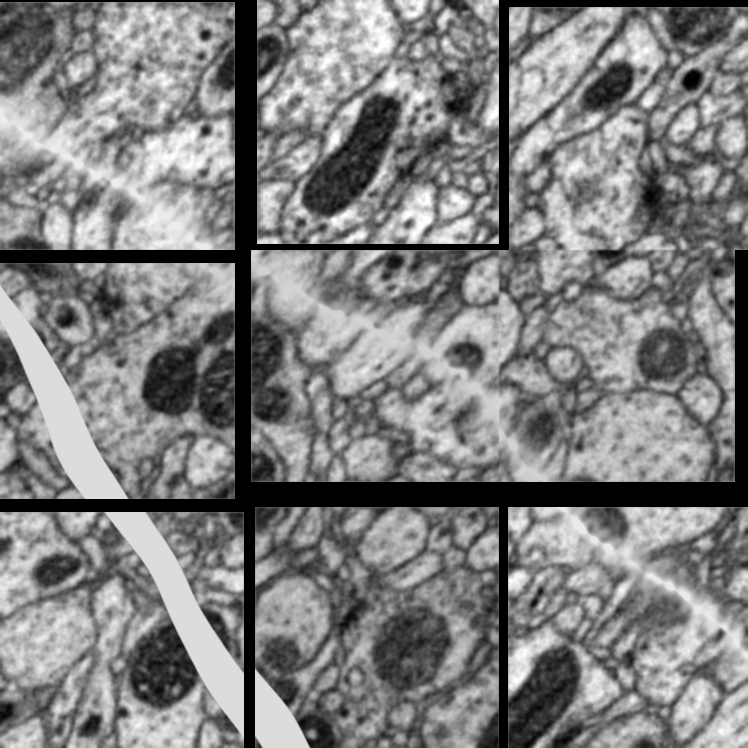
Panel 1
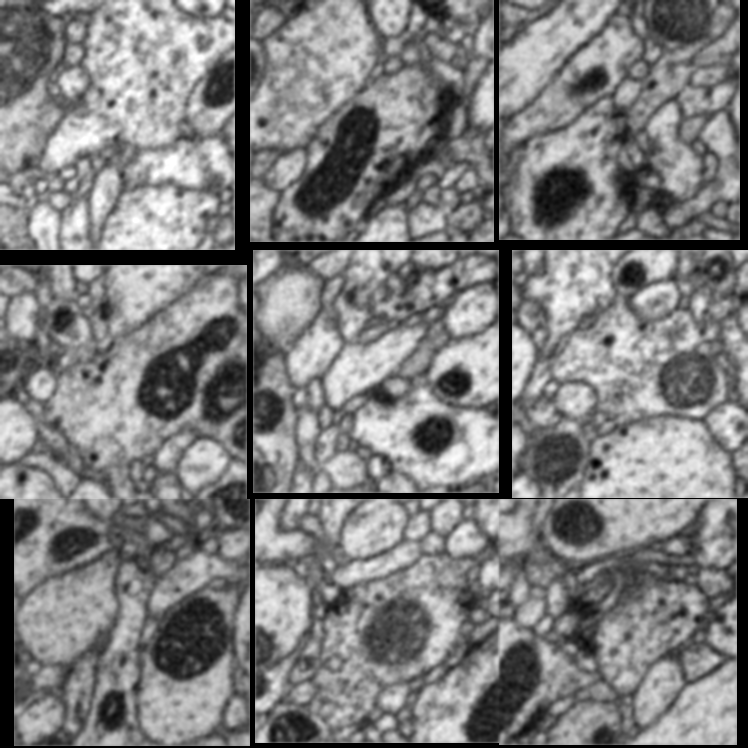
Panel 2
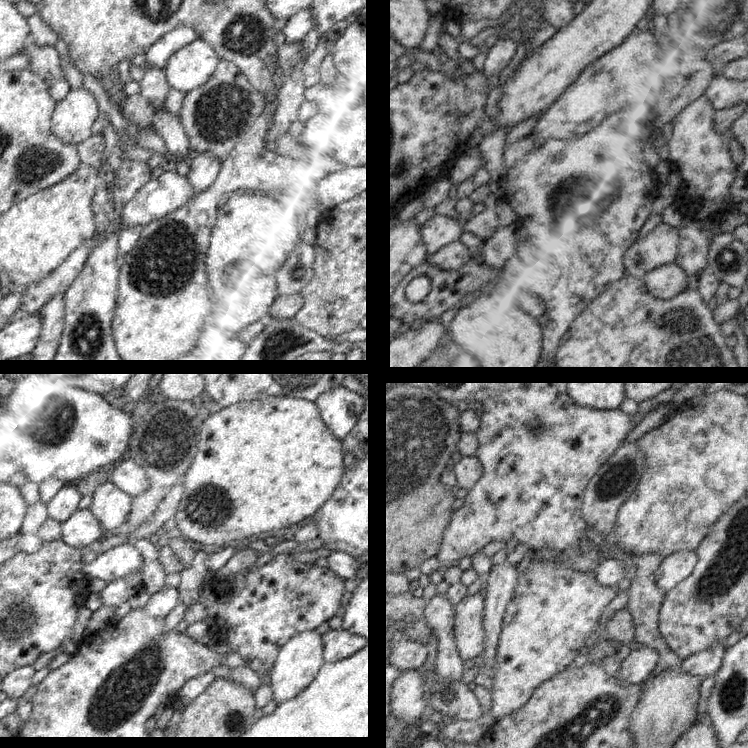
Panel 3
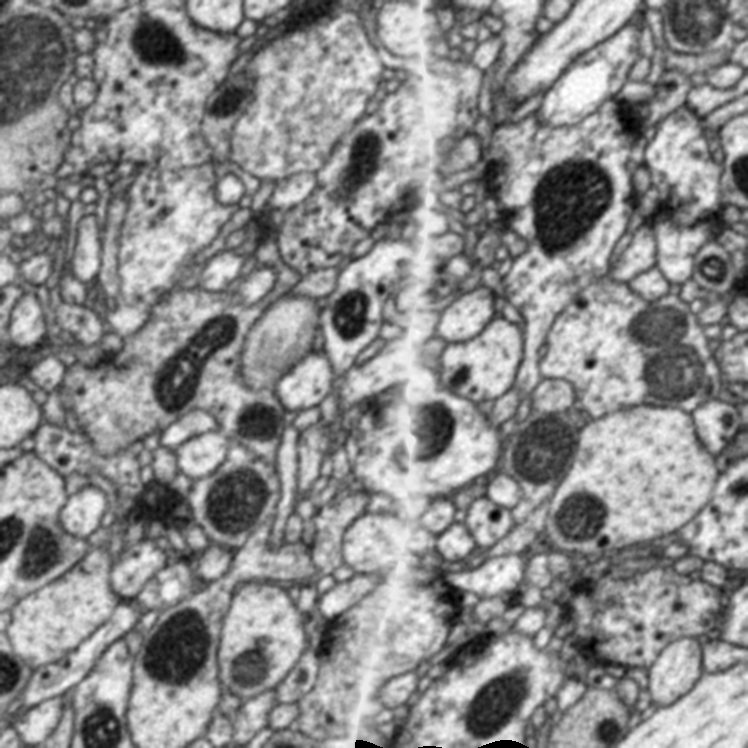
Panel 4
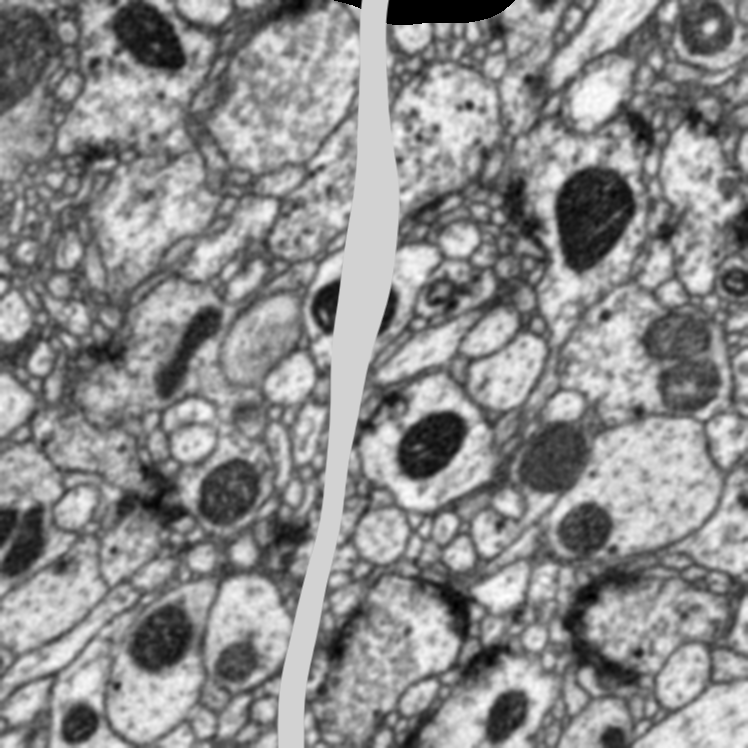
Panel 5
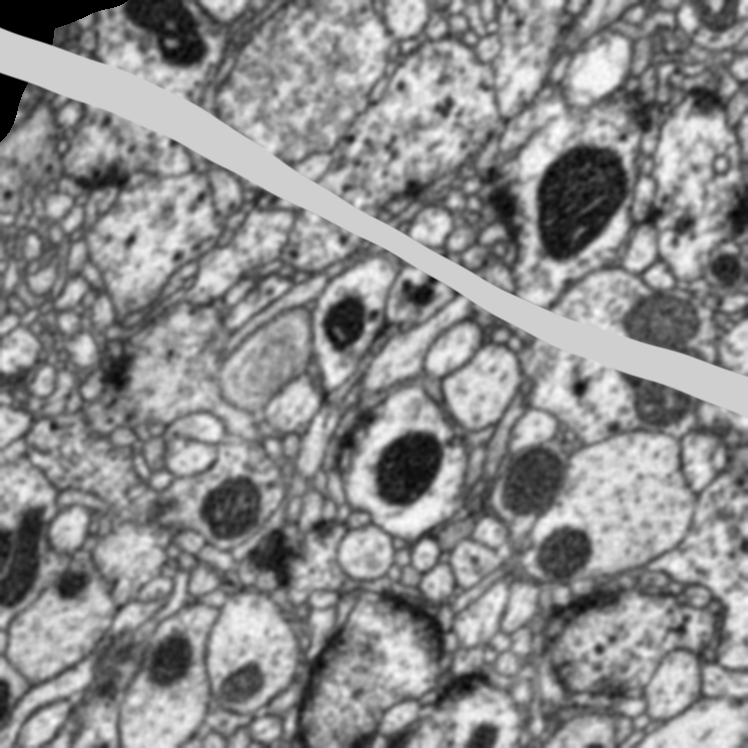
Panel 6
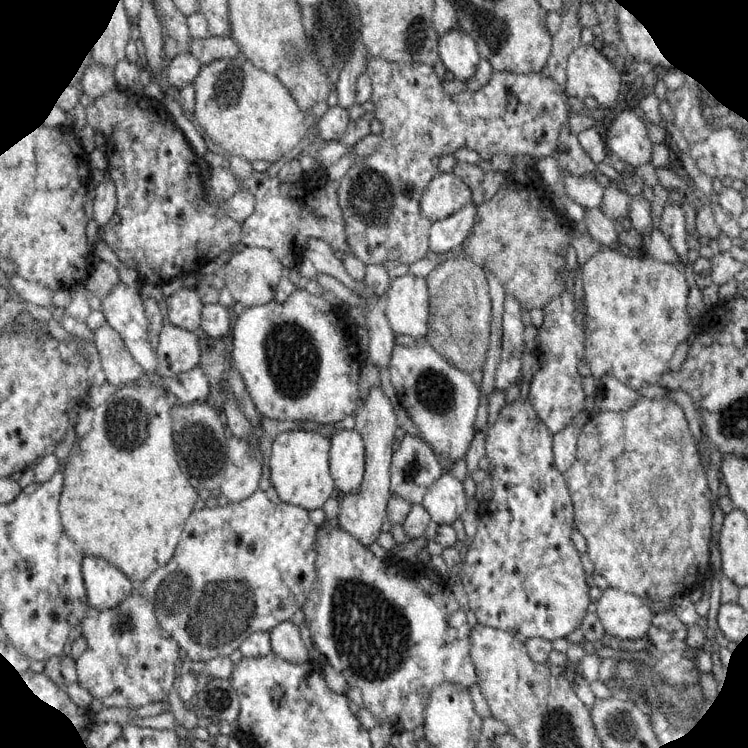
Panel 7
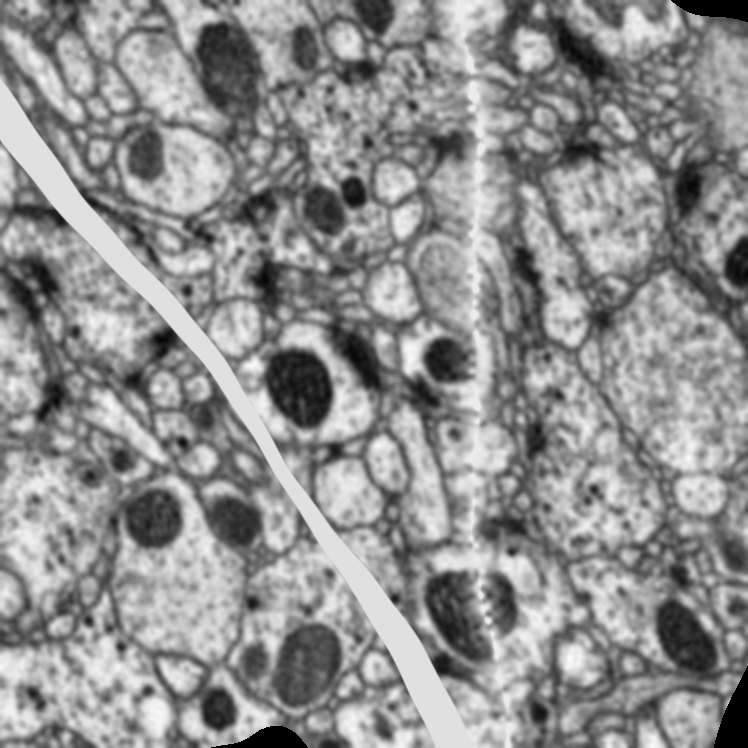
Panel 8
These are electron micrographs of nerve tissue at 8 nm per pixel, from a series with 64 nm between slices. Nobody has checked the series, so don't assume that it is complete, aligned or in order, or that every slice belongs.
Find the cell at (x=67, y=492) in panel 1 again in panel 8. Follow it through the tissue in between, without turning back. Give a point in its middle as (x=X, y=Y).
(x=345, y=43)

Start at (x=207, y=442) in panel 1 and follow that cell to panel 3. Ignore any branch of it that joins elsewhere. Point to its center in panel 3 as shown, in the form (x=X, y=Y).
(x=195, y=66)

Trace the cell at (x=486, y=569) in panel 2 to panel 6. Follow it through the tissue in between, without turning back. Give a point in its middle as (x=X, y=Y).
(x=475, y=628)

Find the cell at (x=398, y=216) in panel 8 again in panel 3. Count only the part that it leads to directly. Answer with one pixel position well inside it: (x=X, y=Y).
(x=159, y=56)

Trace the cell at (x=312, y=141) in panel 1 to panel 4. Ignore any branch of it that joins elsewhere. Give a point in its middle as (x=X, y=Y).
(x=291, y=193)

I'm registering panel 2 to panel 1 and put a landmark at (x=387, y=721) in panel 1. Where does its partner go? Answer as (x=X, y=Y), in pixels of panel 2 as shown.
(x=373, y=706)

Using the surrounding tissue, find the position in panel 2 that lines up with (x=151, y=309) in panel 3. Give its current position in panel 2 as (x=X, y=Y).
(x=178, y=688)

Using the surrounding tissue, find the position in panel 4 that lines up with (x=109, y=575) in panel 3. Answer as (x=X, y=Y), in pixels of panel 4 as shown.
(x=486, y=586)

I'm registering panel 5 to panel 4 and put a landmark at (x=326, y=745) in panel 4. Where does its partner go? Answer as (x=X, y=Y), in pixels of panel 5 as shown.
(x=338, y=738)

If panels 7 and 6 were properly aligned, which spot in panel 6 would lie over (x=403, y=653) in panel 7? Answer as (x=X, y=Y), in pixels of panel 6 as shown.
(x=576, y=153)

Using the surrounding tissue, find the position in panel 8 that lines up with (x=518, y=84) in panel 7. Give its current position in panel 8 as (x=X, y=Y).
(x=413, y=55)

